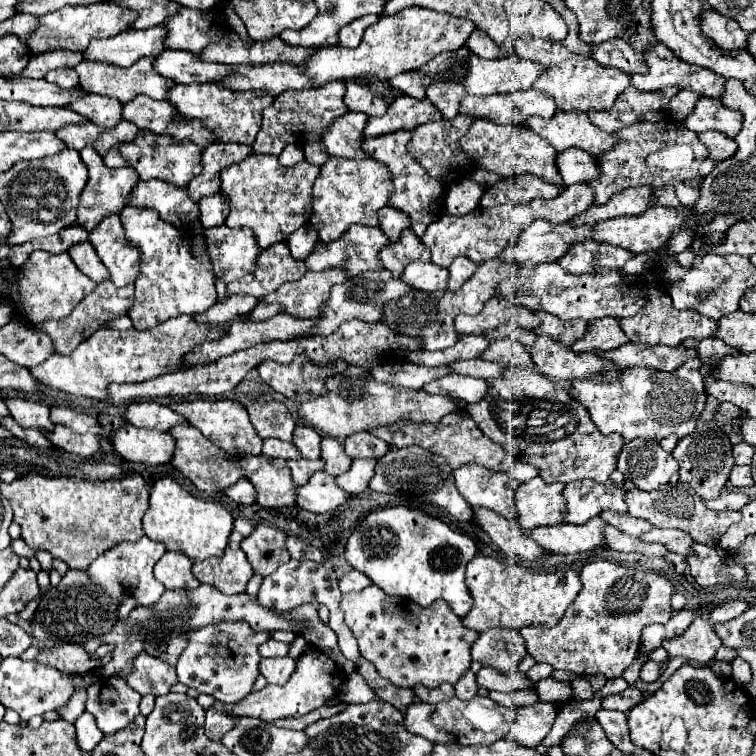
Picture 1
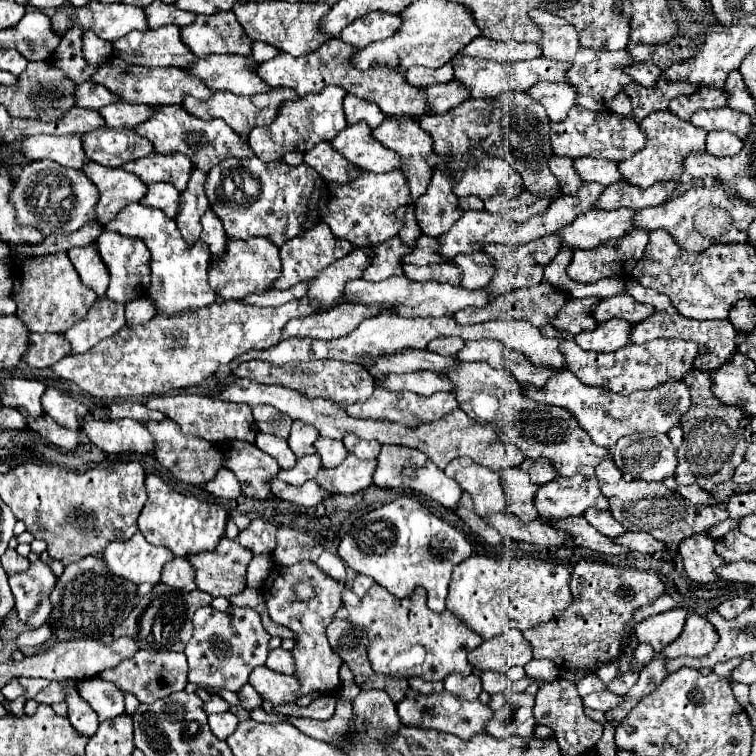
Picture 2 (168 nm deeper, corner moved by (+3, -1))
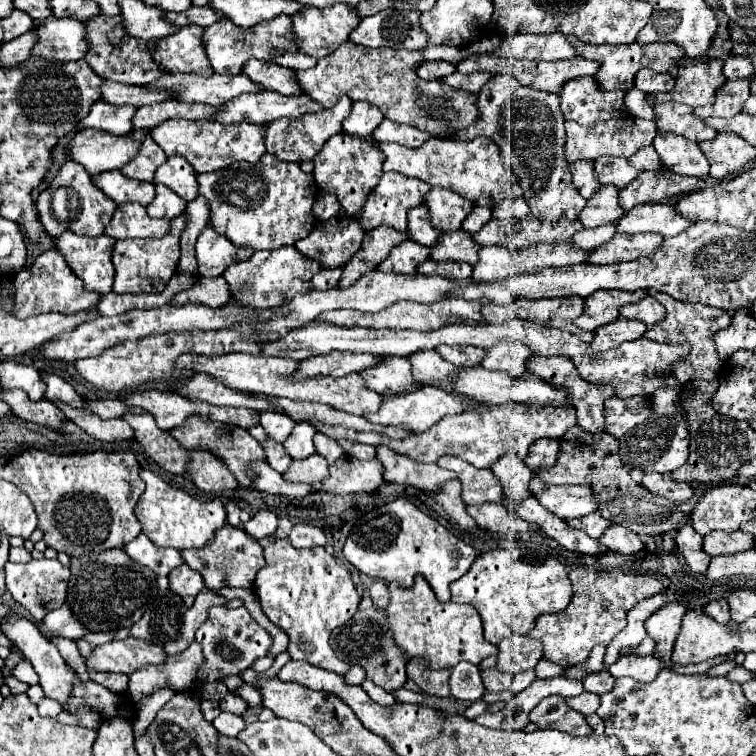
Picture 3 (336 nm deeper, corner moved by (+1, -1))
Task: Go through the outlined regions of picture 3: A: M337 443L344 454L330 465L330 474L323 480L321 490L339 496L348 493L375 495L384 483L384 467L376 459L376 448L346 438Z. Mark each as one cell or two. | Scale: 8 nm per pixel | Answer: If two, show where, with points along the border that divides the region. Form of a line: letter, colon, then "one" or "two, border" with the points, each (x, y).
A: two, border (344, 454), (350, 454), (361, 459), (375, 458)

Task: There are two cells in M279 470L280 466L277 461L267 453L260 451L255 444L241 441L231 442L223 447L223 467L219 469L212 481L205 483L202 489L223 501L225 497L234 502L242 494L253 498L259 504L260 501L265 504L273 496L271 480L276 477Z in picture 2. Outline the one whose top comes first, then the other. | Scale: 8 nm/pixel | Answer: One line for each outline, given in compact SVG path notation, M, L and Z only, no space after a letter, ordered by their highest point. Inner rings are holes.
M231 442L223 447L223 467L230 469L241 484L242 495L263 504L273 496L271 480L280 466L253 443Z
M221 467L214 479L205 483L202 489L223 501L223 497L225 497L225 499L231 499L230 501L234 502L242 494L241 484L239 484L237 477L225 467Z

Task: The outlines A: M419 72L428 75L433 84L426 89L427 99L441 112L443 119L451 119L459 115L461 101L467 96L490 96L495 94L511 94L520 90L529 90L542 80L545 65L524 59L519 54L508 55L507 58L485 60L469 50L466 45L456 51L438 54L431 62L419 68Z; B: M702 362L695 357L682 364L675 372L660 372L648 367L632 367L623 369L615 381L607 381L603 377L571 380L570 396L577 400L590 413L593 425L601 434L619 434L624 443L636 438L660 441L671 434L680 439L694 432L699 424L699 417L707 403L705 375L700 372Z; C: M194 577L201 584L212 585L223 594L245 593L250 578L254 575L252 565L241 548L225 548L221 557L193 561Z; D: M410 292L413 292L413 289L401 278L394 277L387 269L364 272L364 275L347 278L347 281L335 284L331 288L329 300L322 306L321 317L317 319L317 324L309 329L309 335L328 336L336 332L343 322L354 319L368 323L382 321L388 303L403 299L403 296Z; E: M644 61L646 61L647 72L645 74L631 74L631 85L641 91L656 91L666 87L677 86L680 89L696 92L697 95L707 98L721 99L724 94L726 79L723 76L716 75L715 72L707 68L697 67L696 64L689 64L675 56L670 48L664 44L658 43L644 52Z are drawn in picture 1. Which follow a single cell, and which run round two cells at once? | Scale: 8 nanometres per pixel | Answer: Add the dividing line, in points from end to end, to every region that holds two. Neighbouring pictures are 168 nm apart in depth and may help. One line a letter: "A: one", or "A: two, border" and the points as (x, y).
A: one
B: one
C: one
D: one
E: one

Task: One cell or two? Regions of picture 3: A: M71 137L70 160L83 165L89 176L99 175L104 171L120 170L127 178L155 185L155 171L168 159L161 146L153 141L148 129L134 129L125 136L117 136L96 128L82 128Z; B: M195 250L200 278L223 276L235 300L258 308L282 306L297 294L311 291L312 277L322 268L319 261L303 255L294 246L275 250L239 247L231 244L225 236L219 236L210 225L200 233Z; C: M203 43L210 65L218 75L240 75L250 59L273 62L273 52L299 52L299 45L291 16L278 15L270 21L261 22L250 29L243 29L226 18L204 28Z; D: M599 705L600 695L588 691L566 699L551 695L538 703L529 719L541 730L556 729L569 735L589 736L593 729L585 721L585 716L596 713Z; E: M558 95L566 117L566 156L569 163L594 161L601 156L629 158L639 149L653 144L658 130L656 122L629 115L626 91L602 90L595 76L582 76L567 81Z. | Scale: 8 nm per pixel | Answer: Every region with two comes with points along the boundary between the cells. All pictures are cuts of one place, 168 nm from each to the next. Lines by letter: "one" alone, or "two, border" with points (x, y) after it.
A: two, border (149, 136), (142, 141), (138, 152), (131, 160), (119, 169)
B: two, border (254, 250), (245, 260), (233, 263), (223, 275)
C: one
D: two, border (565, 699), (573, 709), (584, 716)
E: two, border (629, 115), (598, 121), (593, 124), (579, 124), (575, 120), (566, 120)

